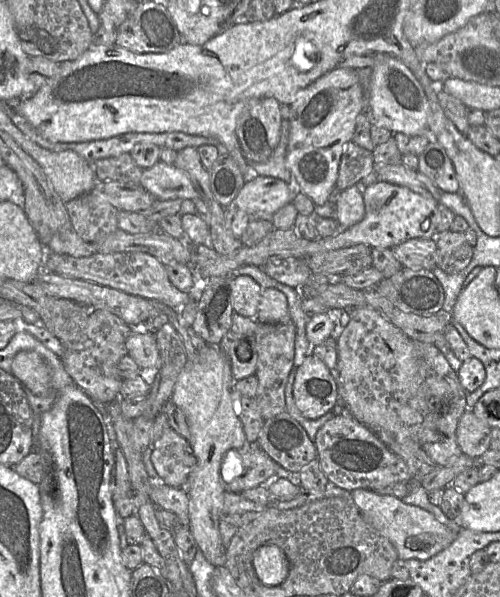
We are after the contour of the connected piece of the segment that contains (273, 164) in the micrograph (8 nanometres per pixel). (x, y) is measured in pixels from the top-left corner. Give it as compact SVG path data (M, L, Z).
M282 120L280 141L270 158L264 163L249 163L257 174L292 183L291 173L286 166L289 133L289 120Z

